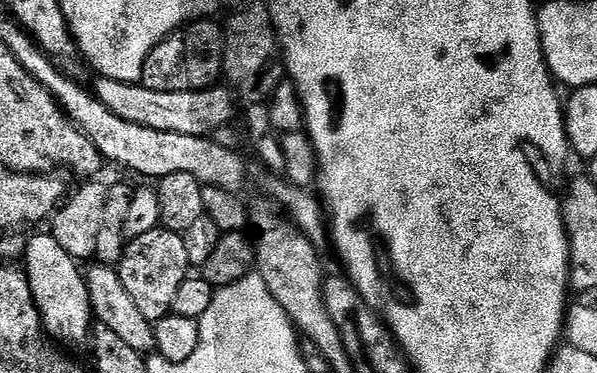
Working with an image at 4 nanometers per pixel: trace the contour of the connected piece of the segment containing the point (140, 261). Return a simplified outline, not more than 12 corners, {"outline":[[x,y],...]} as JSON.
{"outline":[[161,226],[116,265],[144,318],[171,315],[189,268],[182,236]]}

